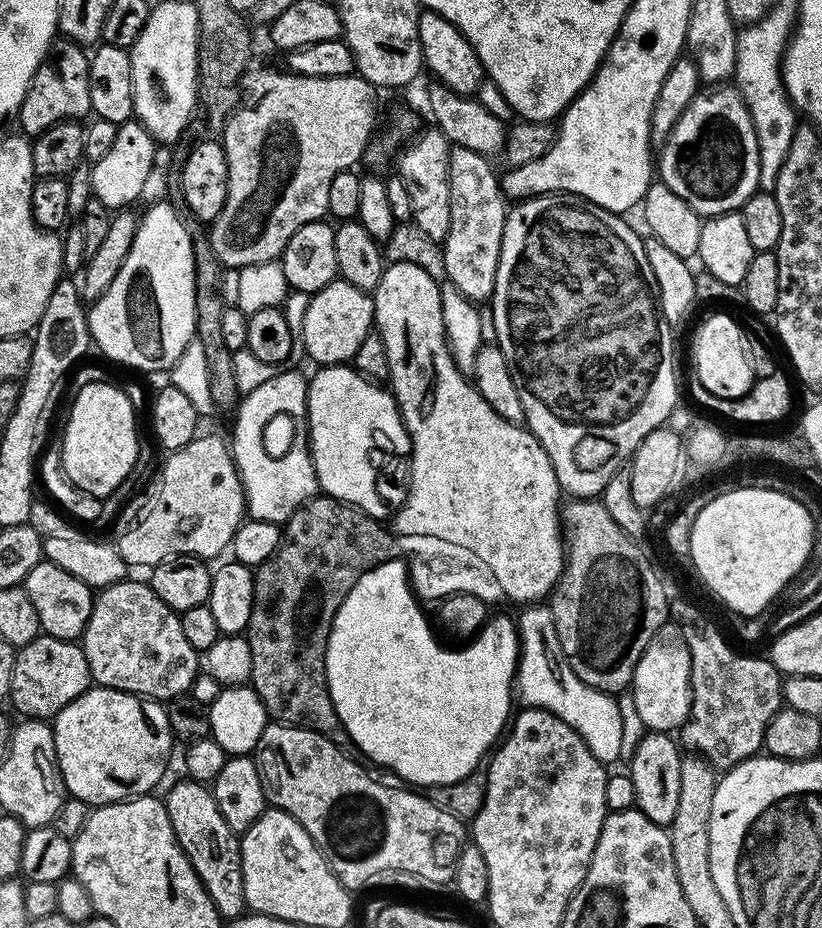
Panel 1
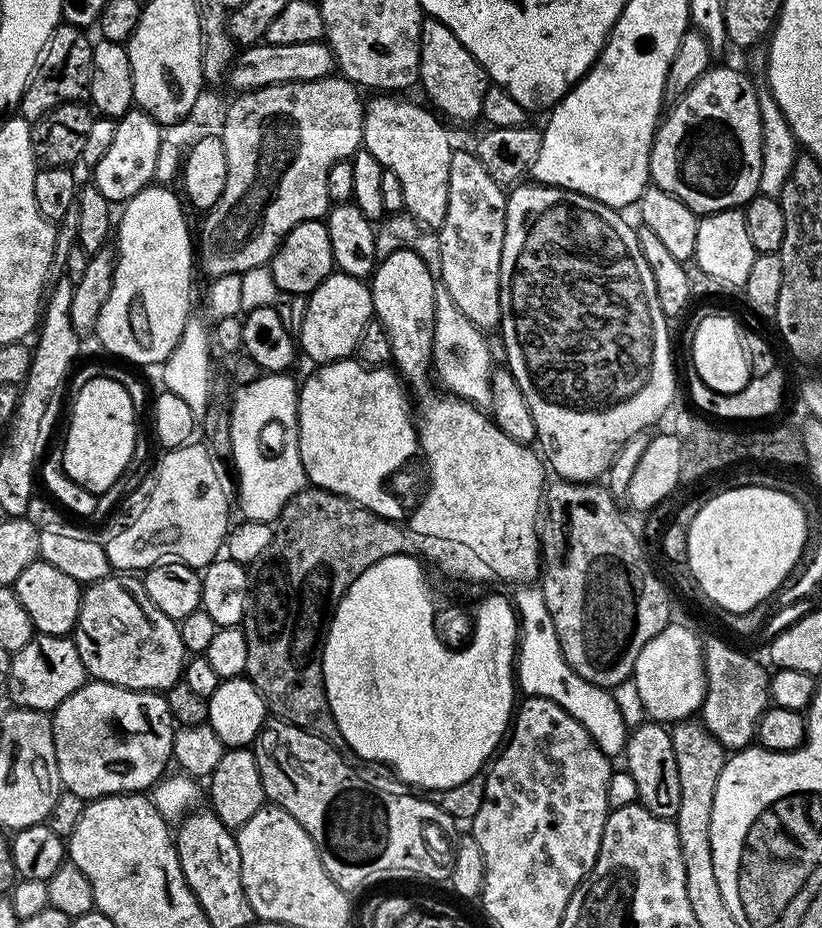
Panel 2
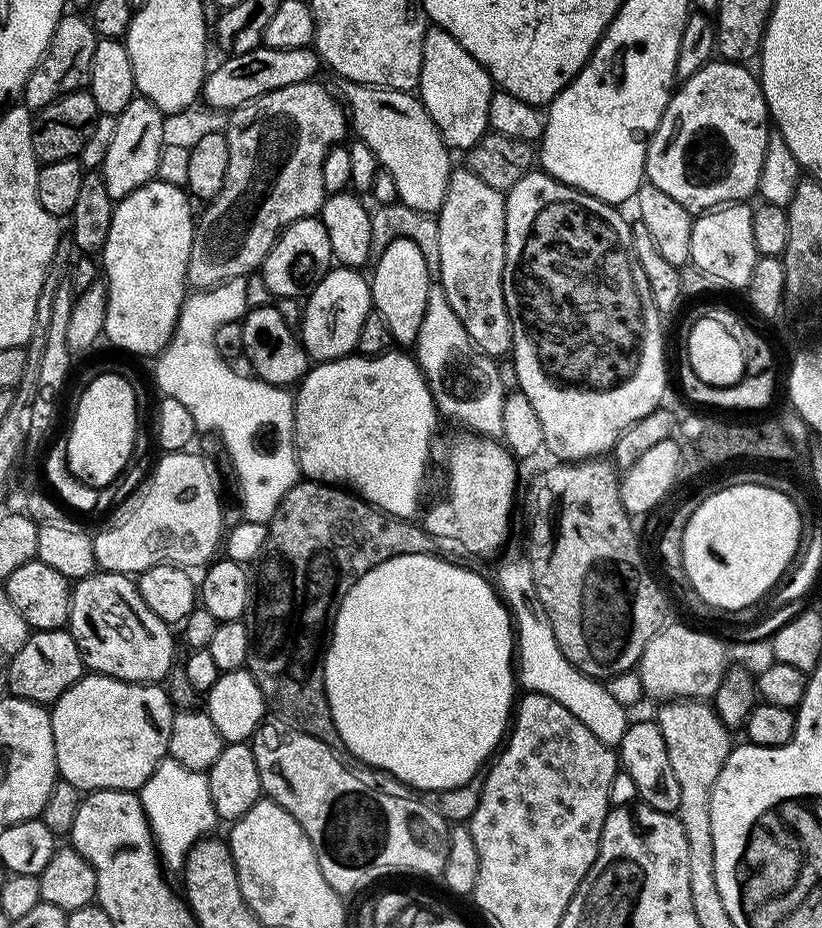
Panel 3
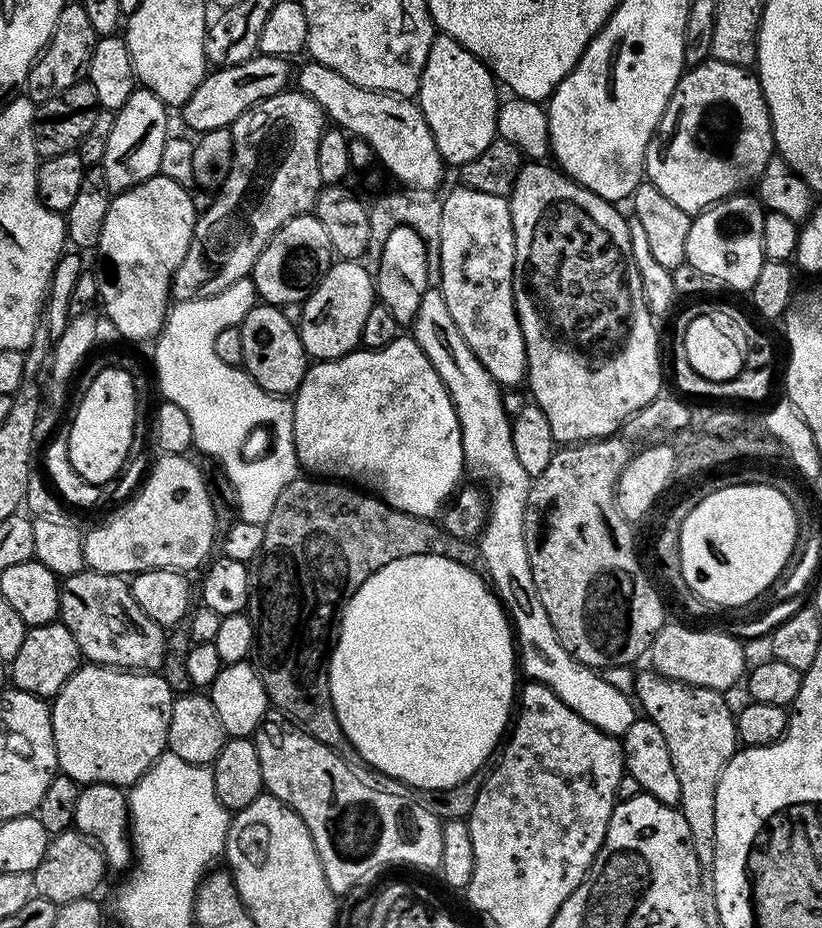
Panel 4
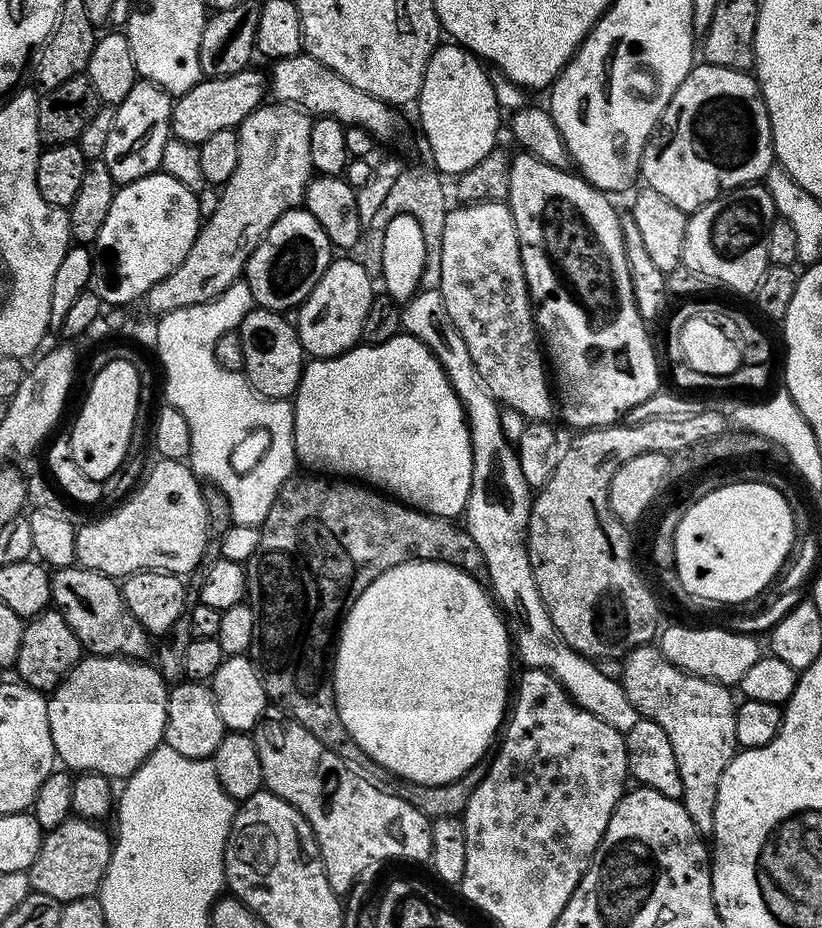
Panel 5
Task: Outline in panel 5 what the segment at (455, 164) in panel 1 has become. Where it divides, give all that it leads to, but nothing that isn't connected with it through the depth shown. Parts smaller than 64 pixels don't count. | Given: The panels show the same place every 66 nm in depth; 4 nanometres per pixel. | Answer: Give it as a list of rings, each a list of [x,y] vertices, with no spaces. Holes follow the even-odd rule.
[[[483,200],[477,204],[449,207],[442,235],[441,270],[440,293],[446,302],[446,314],[450,314],[450,322],[458,326],[458,334],[462,334],[462,342],[466,342],[466,350],[470,350],[470,358],[493,398],[503,407],[518,410],[525,421],[551,421],[554,392],[550,387],[550,372],[534,323],[534,305],[524,283],[518,230],[507,203]]]

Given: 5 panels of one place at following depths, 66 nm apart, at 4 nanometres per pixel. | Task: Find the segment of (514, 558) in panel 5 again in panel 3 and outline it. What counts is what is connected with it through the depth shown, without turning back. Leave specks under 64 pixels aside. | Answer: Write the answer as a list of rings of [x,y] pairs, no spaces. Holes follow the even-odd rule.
[[[439,282],[428,289],[426,314],[416,336],[414,355],[428,380],[428,389],[436,399],[439,411],[461,424],[461,429],[478,436],[502,437],[502,406],[506,395],[504,380],[496,369],[497,361],[479,352],[466,334],[466,326],[458,322],[458,314],[446,302],[446,294]],[[527,559],[508,560],[496,572],[495,587],[498,595],[504,601],[511,619],[514,621],[515,631],[518,633],[518,680],[530,692],[541,692],[554,702],[562,702],[594,738],[613,746],[622,742],[622,734],[626,734],[630,723],[629,709],[621,706],[606,690],[603,682],[594,676],[587,676],[580,672],[558,650],[558,642],[554,638],[554,630],[550,626],[550,618],[546,618],[546,610],[538,598],[538,590],[534,586],[532,571]]]

